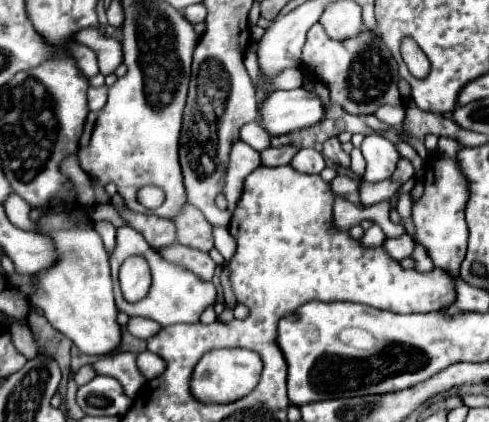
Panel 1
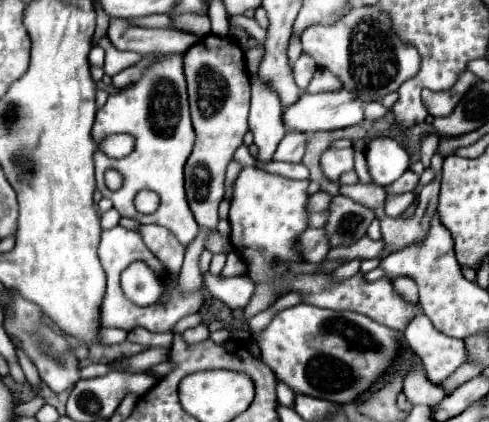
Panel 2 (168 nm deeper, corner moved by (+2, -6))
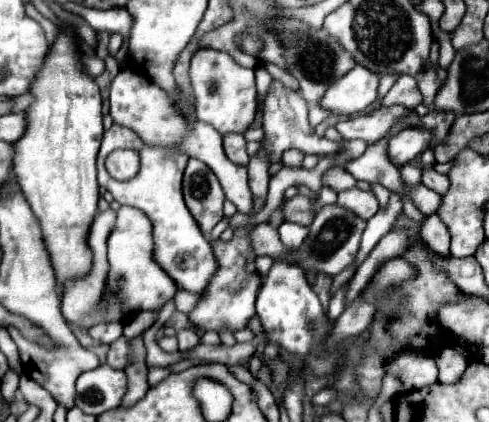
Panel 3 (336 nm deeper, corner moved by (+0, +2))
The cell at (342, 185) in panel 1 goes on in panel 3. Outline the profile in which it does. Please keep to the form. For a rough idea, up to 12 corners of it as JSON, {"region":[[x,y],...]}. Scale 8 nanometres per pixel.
{"region":[[298,194],[282,204],[284,222],[308,226],[312,202]]}

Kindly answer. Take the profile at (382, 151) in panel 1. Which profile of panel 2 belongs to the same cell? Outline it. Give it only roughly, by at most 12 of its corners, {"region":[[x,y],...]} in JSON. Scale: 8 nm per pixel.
{"region":[[392,138],[366,146],[372,180],[388,186],[410,166]]}

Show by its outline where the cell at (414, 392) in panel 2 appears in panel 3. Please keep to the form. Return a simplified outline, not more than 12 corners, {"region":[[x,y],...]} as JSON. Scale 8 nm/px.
{"region":[[324,389],[313,396],[317,406],[326,406],[337,398],[337,391]]}

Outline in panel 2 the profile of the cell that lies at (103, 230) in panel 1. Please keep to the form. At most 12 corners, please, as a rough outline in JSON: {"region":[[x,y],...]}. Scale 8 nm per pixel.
{"region":[[114,208],[100,216],[102,230],[118,226],[120,214]]}

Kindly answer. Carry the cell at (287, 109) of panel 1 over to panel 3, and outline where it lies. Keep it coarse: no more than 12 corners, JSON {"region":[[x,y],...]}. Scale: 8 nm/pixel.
{"region":[[356,64],[330,84],[320,106],[362,112],[378,98],[380,74]]}

